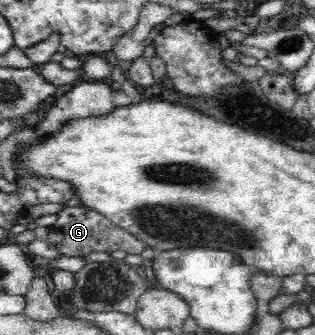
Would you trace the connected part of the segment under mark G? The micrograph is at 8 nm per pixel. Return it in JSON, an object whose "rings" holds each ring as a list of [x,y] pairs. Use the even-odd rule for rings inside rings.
{"rings":[[[84,205],[64,207],[56,213],[56,221],[48,228],[45,241],[52,244],[64,256],[84,257],[90,252],[116,252],[125,250],[127,254],[140,254],[146,248],[146,243],[136,238],[126,229],[121,229],[103,214]]]}

